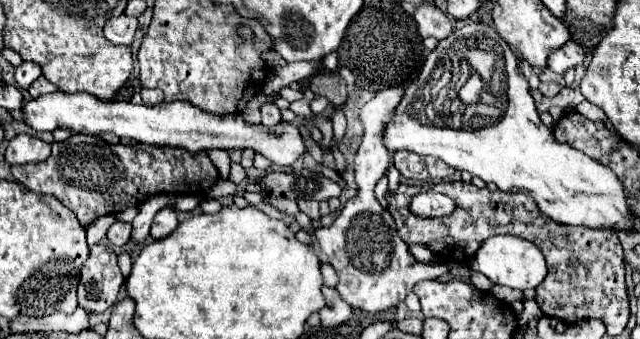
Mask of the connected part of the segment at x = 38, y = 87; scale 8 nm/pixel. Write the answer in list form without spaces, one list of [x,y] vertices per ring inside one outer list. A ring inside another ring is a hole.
[[[41,76],[41,78],[35,80],[27,90],[29,90],[29,94],[31,94],[33,98],[39,98],[39,96],[43,96],[43,94],[51,94],[51,92],[55,92],[57,86],[53,86],[45,76]]]

